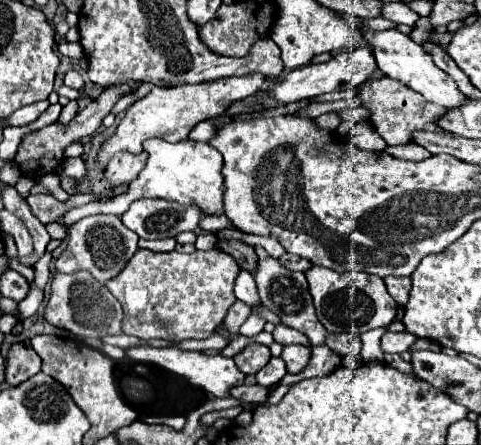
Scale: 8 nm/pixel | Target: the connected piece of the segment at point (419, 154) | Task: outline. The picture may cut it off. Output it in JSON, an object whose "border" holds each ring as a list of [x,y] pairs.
{"border":[[[408,143],[408,145],[398,145],[398,147],[386,147],[386,153],[398,157],[398,159],[406,159],[406,161],[424,161],[430,157],[430,153],[416,145],[416,143]]]}

